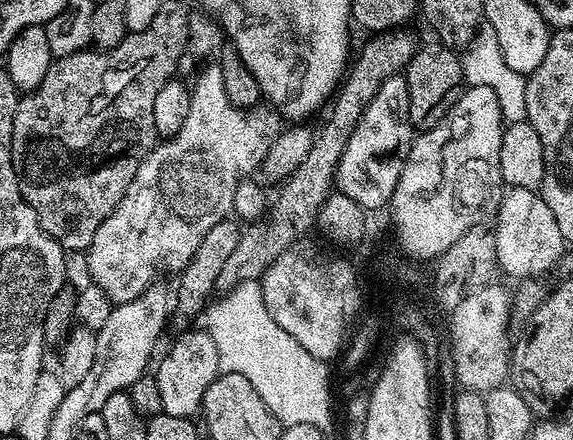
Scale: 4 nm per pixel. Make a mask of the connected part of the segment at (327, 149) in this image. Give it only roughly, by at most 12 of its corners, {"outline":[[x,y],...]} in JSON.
{"outline":[[408,30],[373,34],[279,184],[266,221],[241,230],[216,285],[258,281],[317,226],[366,105],[418,50]]}

